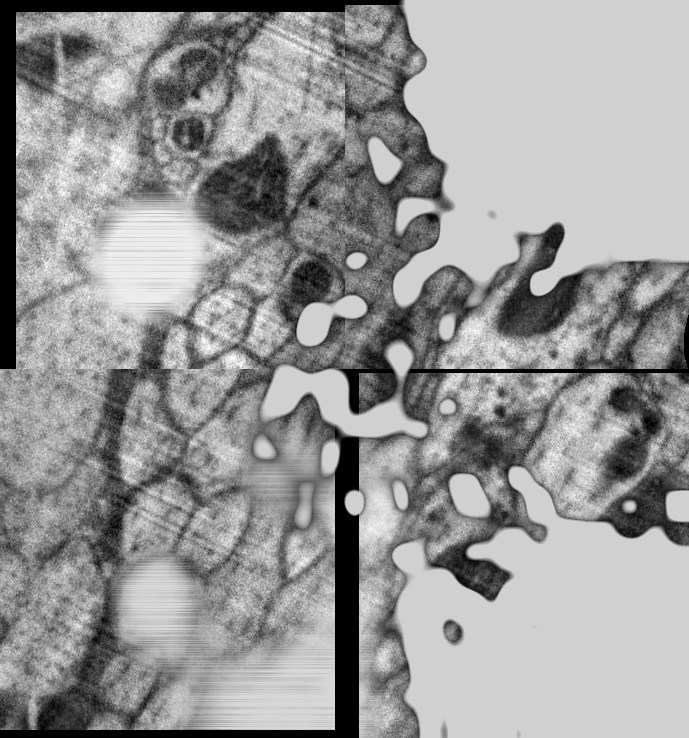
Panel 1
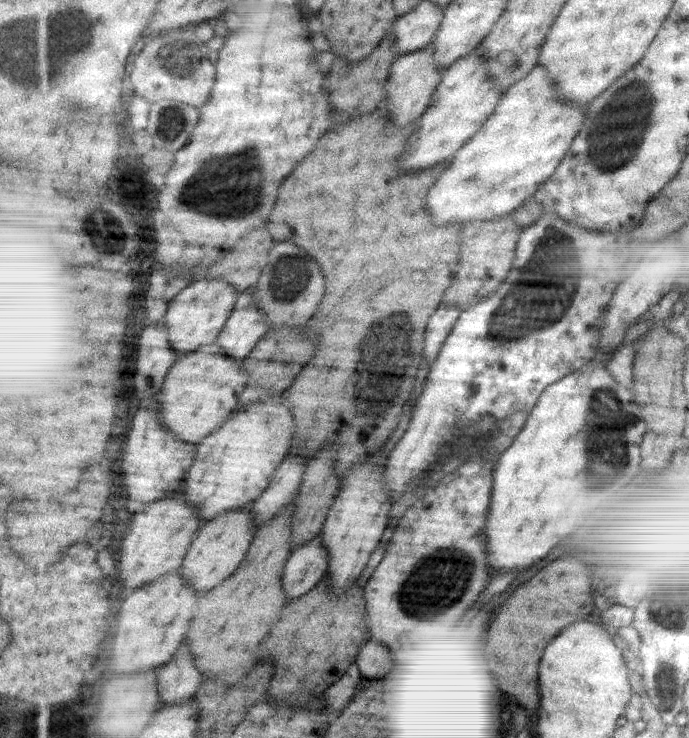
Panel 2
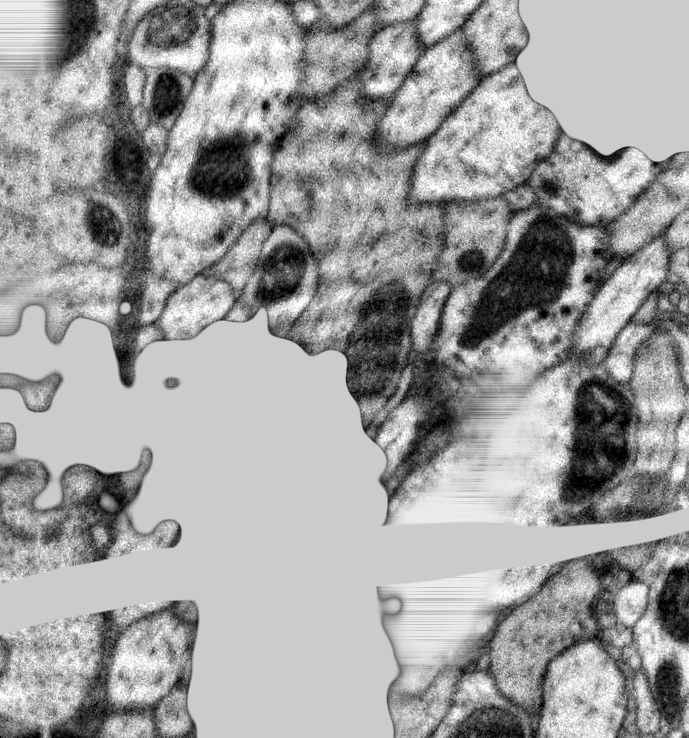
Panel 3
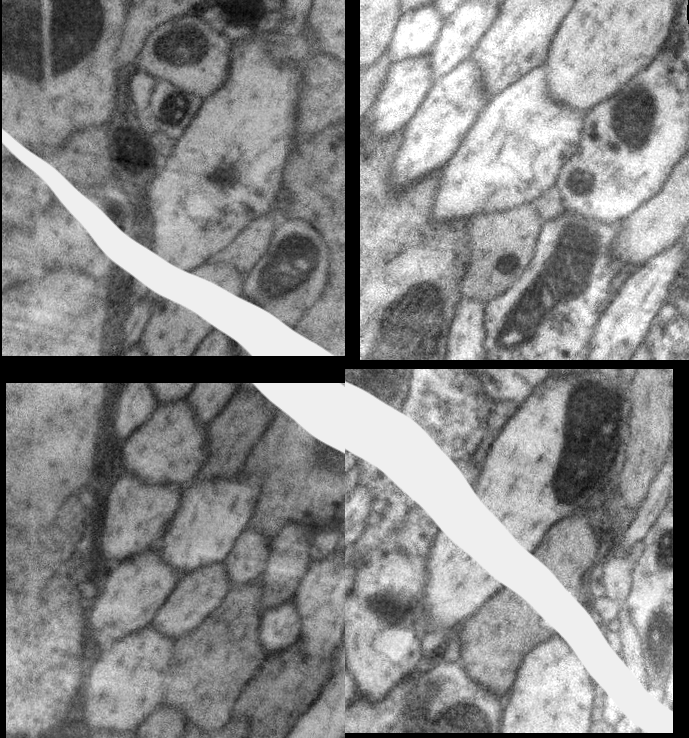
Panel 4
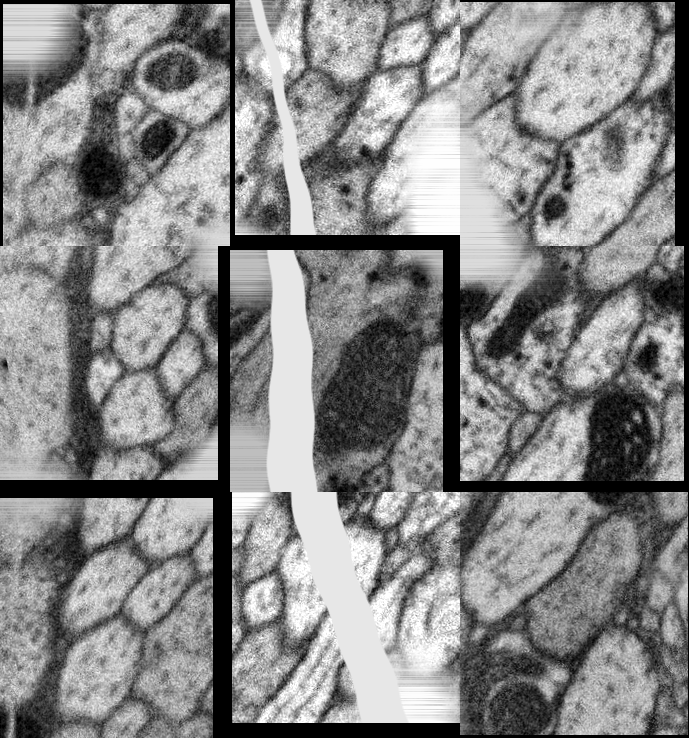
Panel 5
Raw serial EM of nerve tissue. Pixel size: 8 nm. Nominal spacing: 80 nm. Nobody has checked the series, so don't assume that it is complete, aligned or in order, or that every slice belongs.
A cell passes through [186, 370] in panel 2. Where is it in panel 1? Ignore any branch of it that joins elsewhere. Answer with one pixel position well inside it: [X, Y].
[201, 373]

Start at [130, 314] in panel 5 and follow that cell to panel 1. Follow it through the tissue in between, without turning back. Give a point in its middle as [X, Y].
[220, 323]

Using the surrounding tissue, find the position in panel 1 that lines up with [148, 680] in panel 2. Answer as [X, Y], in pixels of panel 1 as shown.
[138, 672]

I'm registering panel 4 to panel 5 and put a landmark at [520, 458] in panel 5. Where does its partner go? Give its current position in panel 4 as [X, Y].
[496, 452]

